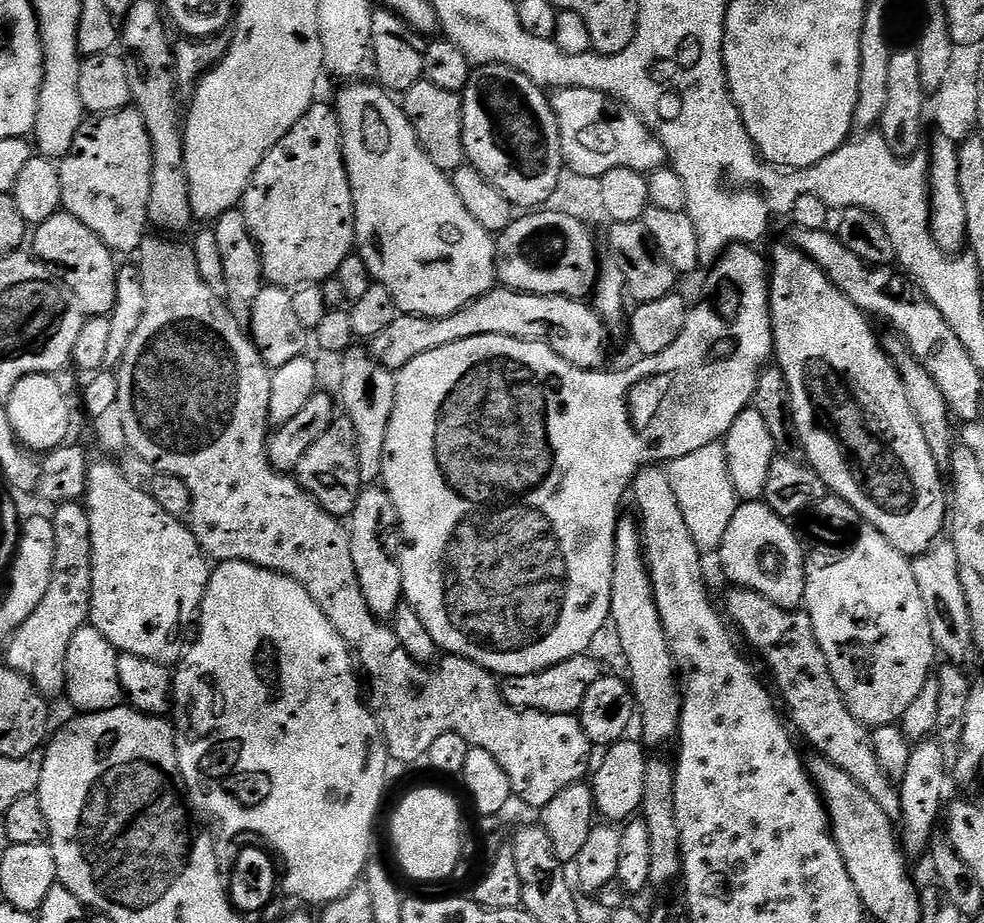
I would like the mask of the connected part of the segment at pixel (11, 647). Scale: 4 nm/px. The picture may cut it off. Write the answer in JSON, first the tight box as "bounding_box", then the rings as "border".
{"bounding_box":[6,502,92,698],"border":[[[69,502],[55,505],[50,519],[54,526],[54,570],[50,574],[50,587],[46,589],[46,598],[38,602],[38,610],[26,618],[26,622],[17,630],[8,642],[6,649],[7,667],[18,670],[46,698],[63,697],[66,686],[66,654],[70,650],[70,641],[79,628],[89,623],[92,614],[92,543],[90,542],[90,518],[83,503]]]}

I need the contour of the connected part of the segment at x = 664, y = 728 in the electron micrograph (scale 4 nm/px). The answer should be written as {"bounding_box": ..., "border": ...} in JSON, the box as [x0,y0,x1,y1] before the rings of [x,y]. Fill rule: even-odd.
{"bounding_box":[610,518,682,750],"border":[[[621,518],[616,524],[614,550],[614,578],[610,594],[611,627],[616,627],[620,652],[628,663],[627,679],[636,700],[639,735],[649,749],[660,750],[663,744],[677,739],[682,710],[682,688],[678,683],[676,663],[670,654],[662,618],[658,614],[652,593],[652,575],[648,573],[648,559],[644,556],[644,538],[635,519]]]}

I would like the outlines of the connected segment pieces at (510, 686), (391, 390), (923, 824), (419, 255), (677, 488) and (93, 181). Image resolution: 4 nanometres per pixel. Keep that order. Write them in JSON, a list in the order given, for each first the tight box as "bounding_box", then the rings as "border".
[{"bounding_box":[499,654,601,716],"border":[[[585,654],[570,658],[566,662],[558,662],[558,666],[550,666],[541,672],[509,676],[499,685],[499,689],[504,695],[504,701],[511,708],[519,708],[522,712],[534,710],[546,714],[571,716],[579,713],[582,702],[586,702],[586,693],[590,686],[594,686],[594,682],[598,682],[601,675],[599,662],[592,654]]]},{"bounding_box":[339,347,396,486],"border":[[[353,347],[343,353],[344,365],[340,368],[340,376],[344,381],[340,384],[339,403],[342,405],[343,415],[350,422],[354,422],[354,435],[358,438],[358,470],[360,482],[364,486],[372,486],[382,477],[382,454],[386,450],[386,430],[390,426],[390,414],[394,414],[394,394],[396,393],[396,373],[382,366],[372,357],[371,351]]]},{"bounding_box":[898,738,950,857],"border":[[[935,738],[919,741],[910,754],[910,762],[906,765],[906,774],[898,782],[900,790],[900,819],[902,829],[902,848],[909,857],[920,856],[929,851],[934,839],[932,827],[936,819],[941,819],[944,800],[944,783],[950,780],[950,772],[944,768],[945,745]]]},{"bounding_box":[334,82,497,318],"border":[[[372,82],[345,85],[344,89],[337,94],[336,100],[334,99],[334,107],[344,131],[344,165],[348,171],[348,181],[350,182],[352,201],[354,202],[354,218],[356,219],[355,251],[362,258],[362,262],[366,262],[373,281],[386,286],[386,290],[390,290],[396,307],[401,313],[409,316],[425,316],[426,318],[446,318],[458,310],[462,310],[464,306],[474,302],[482,294],[491,292],[493,288],[497,287],[496,240],[493,233],[485,230],[467,212],[466,206],[462,206],[462,201],[458,199],[458,193],[455,192],[452,185],[451,175],[438,170],[438,166],[434,166],[434,162],[430,162],[426,150],[420,147],[418,138],[414,134],[414,126],[409,122],[408,115],[404,113],[403,107],[397,101],[395,104],[392,100],[395,99],[389,93]]]},{"bounding_box":[666,443,738,553],"border":[[[723,443],[702,446],[702,450],[694,450],[694,454],[673,460],[667,465],[666,471],[670,486],[674,486],[674,498],[678,498],[682,518],[686,518],[690,534],[694,534],[694,542],[700,547],[701,553],[715,553],[726,534],[726,526],[730,526],[730,518],[734,518],[738,507]]]},{"bounding_box":[59,106,152,253],"border":[[[129,106],[121,112],[110,112],[99,117],[92,129],[86,134],[74,138],[74,146],[59,161],[60,177],[62,178],[62,208],[69,212],[82,226],[90,226],[98,238],[113,253],[135,253],[149,231],[148,207],[150,206],[150,190],[152,189],[152,143],[146,130],[146,122],[135,107]]]}]

